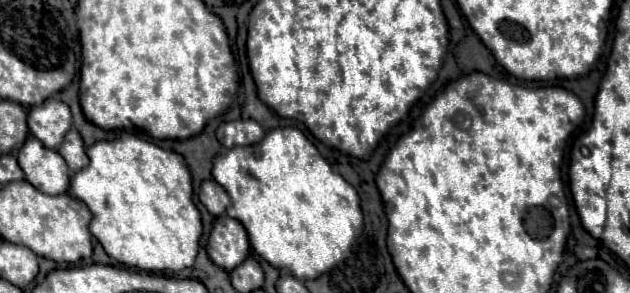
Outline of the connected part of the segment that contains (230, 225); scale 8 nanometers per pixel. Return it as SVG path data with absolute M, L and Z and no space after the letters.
M219 216L213 224L211 236L209 236L209 256L211 260L231 272L235 266L239 266L245 256L249 256L251 244L247 230L241 222L229 216Z

